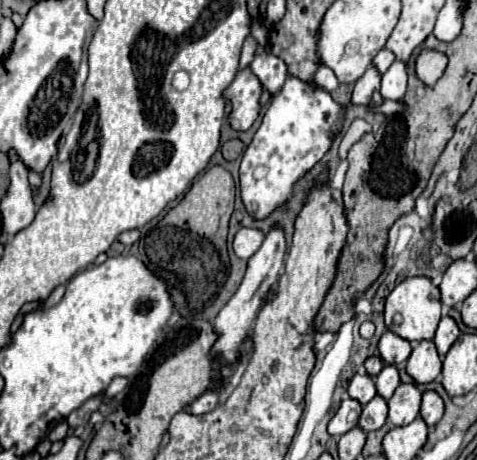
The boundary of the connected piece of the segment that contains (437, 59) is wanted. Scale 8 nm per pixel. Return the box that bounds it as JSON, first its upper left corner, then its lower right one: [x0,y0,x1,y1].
[417,51,449,85]

